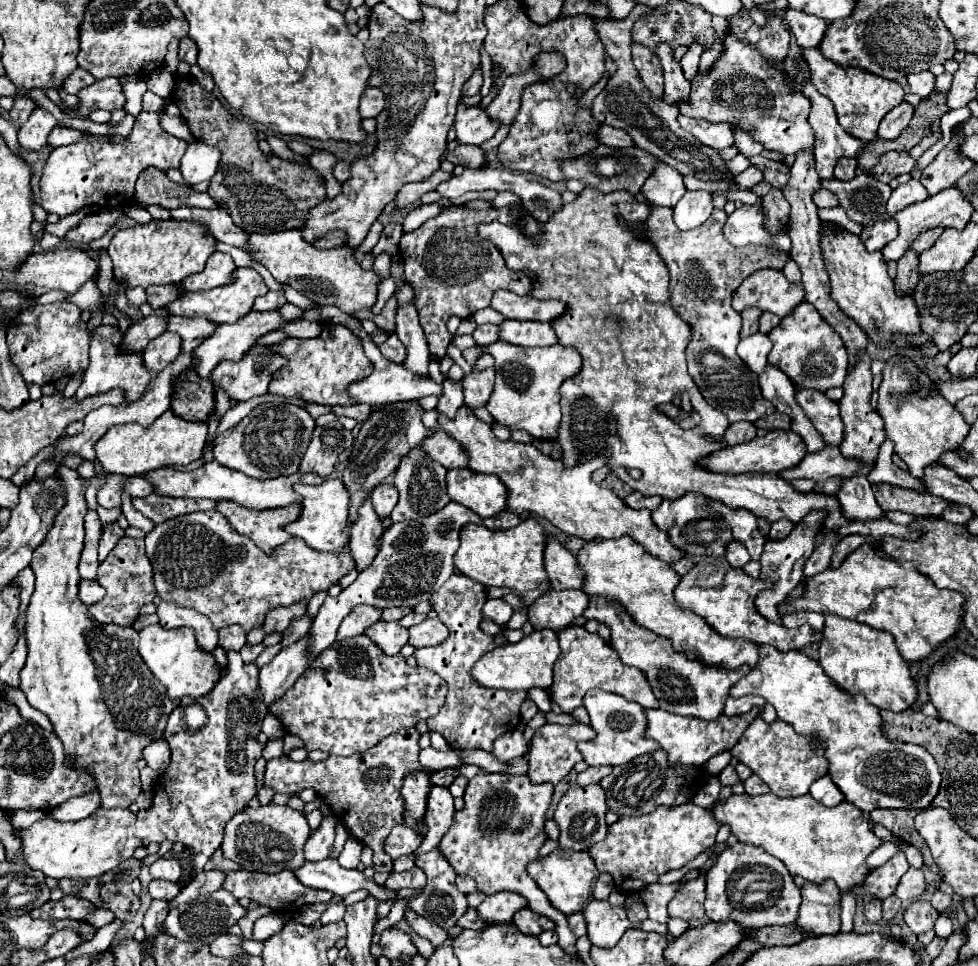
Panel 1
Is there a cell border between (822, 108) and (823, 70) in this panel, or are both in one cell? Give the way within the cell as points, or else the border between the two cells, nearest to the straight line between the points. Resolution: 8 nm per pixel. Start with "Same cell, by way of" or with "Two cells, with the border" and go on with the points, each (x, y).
Two cells, with the border (809, 81), (822, 96), (830, 99), (830, 102), (834, 105), (838, 124), (849, 135), (863, 141), (871, 141)

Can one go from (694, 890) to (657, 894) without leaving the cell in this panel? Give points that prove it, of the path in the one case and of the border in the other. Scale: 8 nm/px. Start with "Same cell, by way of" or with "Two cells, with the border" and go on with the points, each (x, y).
Two cells, with the border (671, 917), (667, 911), (668, 902), (670, 902), (670, 900), (675, 896), (675, 893), (678, 892), (678, 890), (681, 890), (689, 881)

